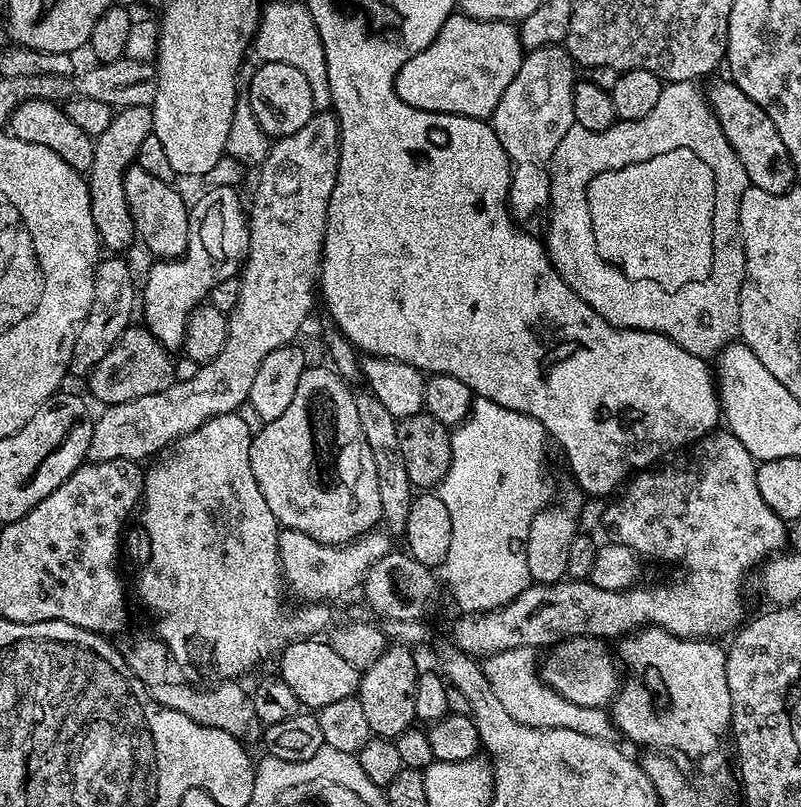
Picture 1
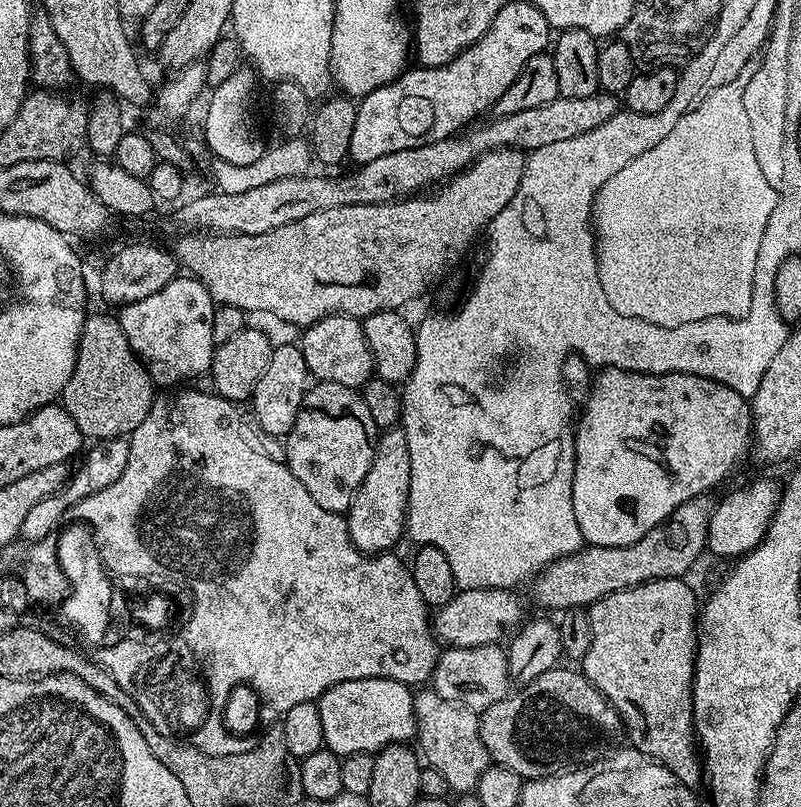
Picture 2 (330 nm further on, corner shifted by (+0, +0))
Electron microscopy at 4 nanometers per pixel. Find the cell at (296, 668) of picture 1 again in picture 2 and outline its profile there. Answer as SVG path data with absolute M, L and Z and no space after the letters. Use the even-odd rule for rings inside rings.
M354 678L350 682L338 682L338 686L330 686L319 698L322 714L322 734L324 747L338 757L353 756L367 752L375 754L388 744L403 744L411 741L416 735L416 715L414 714L414 692L409 685L382 678Z

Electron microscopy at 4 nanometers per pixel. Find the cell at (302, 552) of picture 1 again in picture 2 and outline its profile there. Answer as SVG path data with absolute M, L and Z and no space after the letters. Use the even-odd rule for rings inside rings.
M397 426L379 433L374 445L376 453L366 478L360 483L346 519L352 545L365 554L384 554L399 542L406 532L408 491L410 490L410 446L403 427Z

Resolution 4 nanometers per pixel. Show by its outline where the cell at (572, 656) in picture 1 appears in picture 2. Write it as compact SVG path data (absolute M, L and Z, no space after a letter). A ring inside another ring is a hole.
M487 644L473 648L445 647L430 677L431 691L442 694L446 702L466 706L470 711L481 714L492 703L498 702L510 692L508 678L508 653L500 644Z

